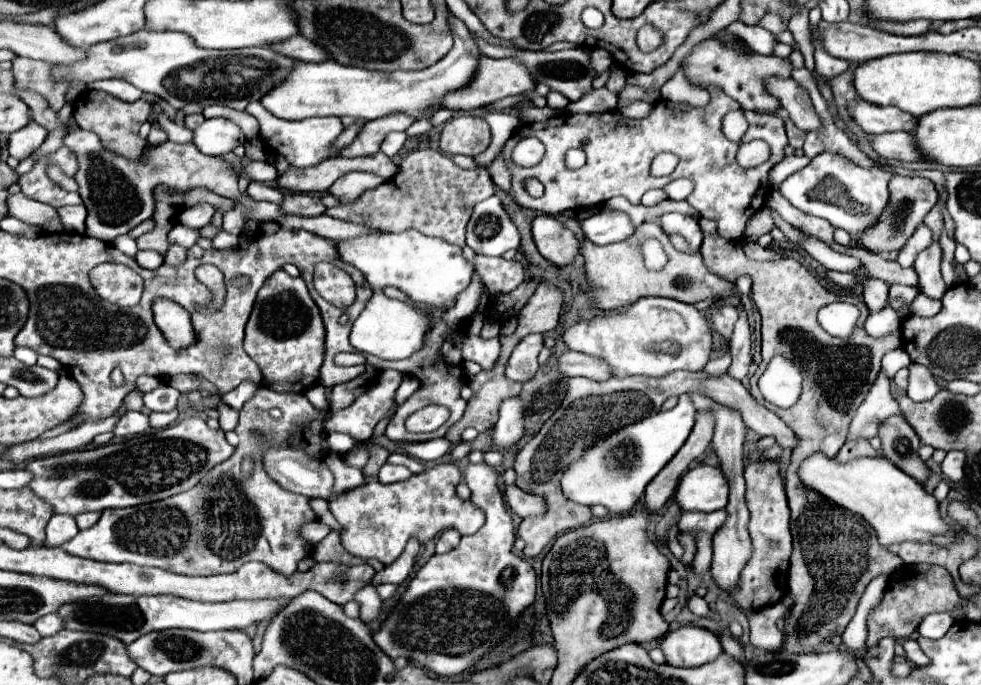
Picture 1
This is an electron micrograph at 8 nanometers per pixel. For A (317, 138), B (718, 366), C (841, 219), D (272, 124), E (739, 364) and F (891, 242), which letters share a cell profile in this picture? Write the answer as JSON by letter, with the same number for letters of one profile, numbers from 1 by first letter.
{"A":1,"B":2,"C":3,"D":1,"E":4,"F":5}

